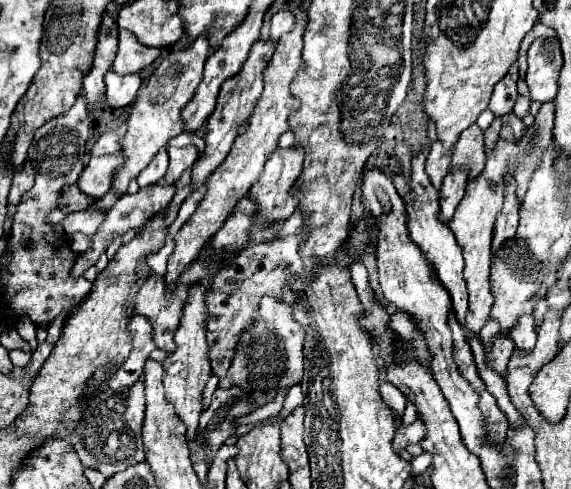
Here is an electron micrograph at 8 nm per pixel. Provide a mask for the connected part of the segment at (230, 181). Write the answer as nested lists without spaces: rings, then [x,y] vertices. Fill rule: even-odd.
[[[298,17],[296,27],[290,33],[284,33],[280,37],[280,41],[276,45],[276,51],[274,51],[274,55],[272,55],[272,59],[270,59],[270,63],[264,71],[266,99],[260,99],[256,103],[252,119],[248,121],[246,133],[236,137],[228,157],[208,177],[208,191],[206,191],[204,199],[198,203],[192,217],[178,231],[176,247],[174,247],[174,253],[168,259],[168,271],[166,271],[166,277],[164,277],[166,283],[168,283],[168,289],[174,289],[174,283],[178,279],[178,275],[184,271],[184,265],[190,265],[194,259],[198,259],[198,255],[206,247],[208,239],[218,231],[218,227],[222,227],[222,223],[226,221],[226,217],[234,209],[236,201],[250,191],[254,181],[258,181],[258,175],[262,173],[262,167],[264,167],[270,151],[276,149],[280,135],[288,131],[288,117],[290,117],[292,111],[296,111],[300,107],[300,101],[290,95],[290,83],[296,79],[298,71],[302,67],[306,67],[306,63],[302,59],[302,25],[306,21],[308,21],[308,17]]]

